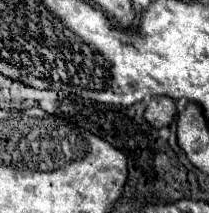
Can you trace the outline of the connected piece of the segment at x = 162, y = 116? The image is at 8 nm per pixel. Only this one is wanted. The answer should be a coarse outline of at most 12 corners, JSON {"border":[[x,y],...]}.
{"border":[[166,96],[148,102],[144,118],[154,126],[168,126],[176,116],[176,102]]}

